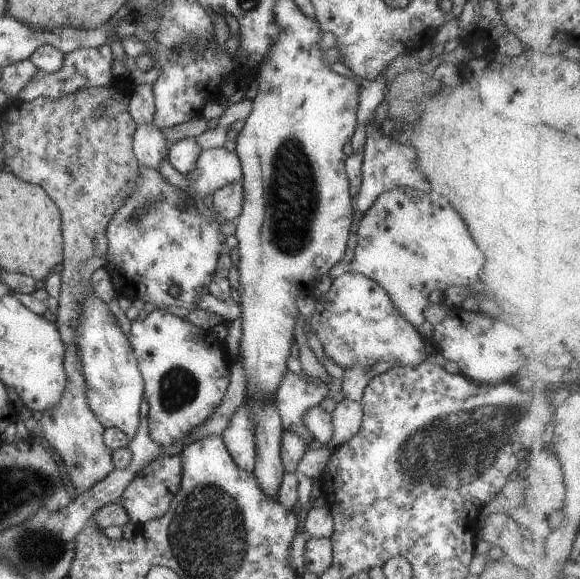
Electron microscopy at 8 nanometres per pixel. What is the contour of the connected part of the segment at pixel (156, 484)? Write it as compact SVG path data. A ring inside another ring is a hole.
M179 453L155 457L138 470L132 480L125 486L118 499L115 501L127 512L128 521L134 525L141 525L163 515L171 503L171 497L177 493L181 483L181 457Z

